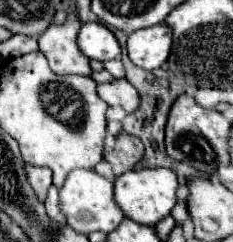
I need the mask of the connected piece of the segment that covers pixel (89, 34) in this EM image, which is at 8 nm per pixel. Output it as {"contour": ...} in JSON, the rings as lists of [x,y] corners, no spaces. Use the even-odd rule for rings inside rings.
{"contour":[[[86,22],[78,34],[78,48],[90,60],[108,62],[120,56],[120,46],[114,34],[98,22]]]}

